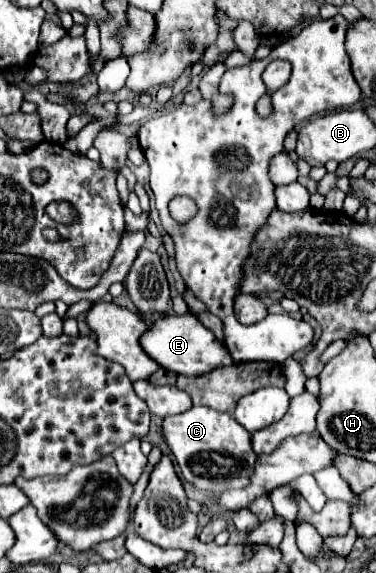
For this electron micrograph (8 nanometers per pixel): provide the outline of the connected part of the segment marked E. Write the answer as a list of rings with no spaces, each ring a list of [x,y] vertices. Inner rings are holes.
[[[169,313],[155,319],[153,325],[141,335],[141,347],[163,369],[181,375],[203,375],[207,371],[233,363],[227,349],[215,341],[213,333],[205,329],[193,313],[185,313],[185,315]]]

